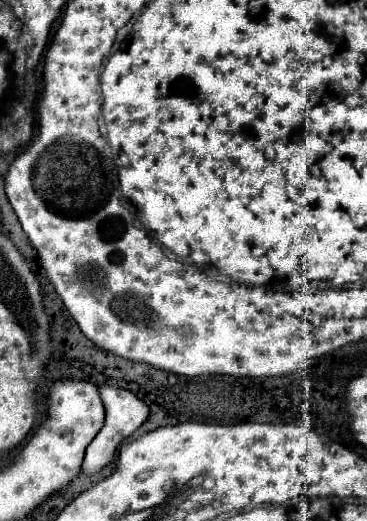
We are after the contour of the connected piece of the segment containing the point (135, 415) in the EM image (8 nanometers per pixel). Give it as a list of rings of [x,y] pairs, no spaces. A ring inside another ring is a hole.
[[[104,385],[98,389],[100,391],[100,397],[102,397],[102,403],[106,407],[106,423],[102,427],[102,431],[94,437],[94,441],[88,445],[86,449],[86,459],[84,459],[84,465],[82,465],[82,471],[86,475],[96,475],[100,473],[112,459],[114,459],[114,453],[118,449],[118,445],[128,439],[148,417],[148,407],[146,403],[142,403],[132,391],[128,389],[118,389],[118,387],[110,387],[110,385]]]

